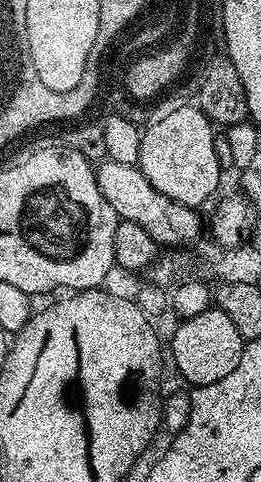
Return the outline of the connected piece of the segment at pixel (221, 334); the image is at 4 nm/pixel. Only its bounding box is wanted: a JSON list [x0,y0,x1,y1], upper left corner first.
[168,308,244,387]

